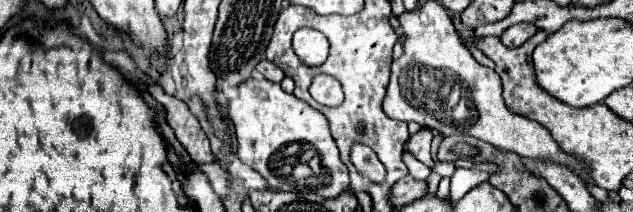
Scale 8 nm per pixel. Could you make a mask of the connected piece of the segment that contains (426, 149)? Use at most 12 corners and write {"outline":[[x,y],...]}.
{"outline":[[431,129],[411,135],[407,149],[433,169]]}

